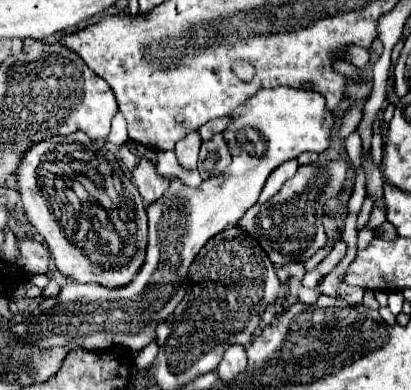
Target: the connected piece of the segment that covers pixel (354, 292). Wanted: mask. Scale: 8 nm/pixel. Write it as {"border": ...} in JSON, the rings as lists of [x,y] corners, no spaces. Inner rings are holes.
{"border":[[[341,284],[341,288],[339,288],[339,296],[351,304],[359,304],[363,300],[363,292],[365,292],[365,288],[359,288],[359,286]]]}

